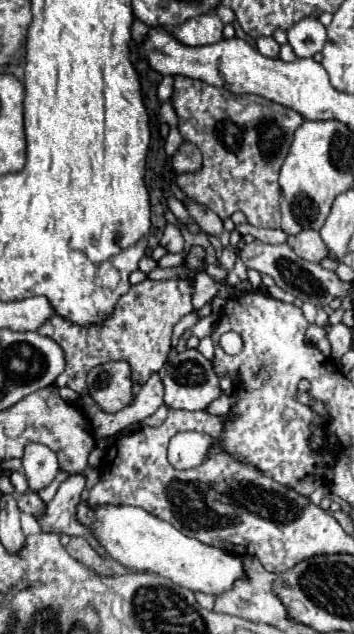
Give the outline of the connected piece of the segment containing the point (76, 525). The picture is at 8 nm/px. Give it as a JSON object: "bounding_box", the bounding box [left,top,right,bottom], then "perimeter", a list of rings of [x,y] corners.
{"bounding_box":[38,474,108,556],"perimeter":[[[70,474],[58,488],[52,502],[46,504],[46,514],[38,518],[42,532],[56,532],[56,534],[68,534],[68,536],[82,536],[90,542],[90,546],[100,554],[108,556],[106,550],[98,544],[92,530],[76,520],[76,508],[80,502],[80,494],[86,488],[86,476],[84,474]]]}

